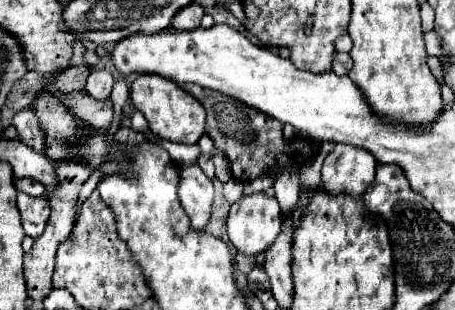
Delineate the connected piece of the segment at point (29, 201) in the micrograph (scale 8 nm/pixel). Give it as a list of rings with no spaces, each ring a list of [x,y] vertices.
[[[17,192],[17,206],[23,218],[23,228],[25,234],[29,236],[39,236],[45,228],[45,224],[49,222],[49,202],[41,196],[41,198],[33,198],[25,192]]]

